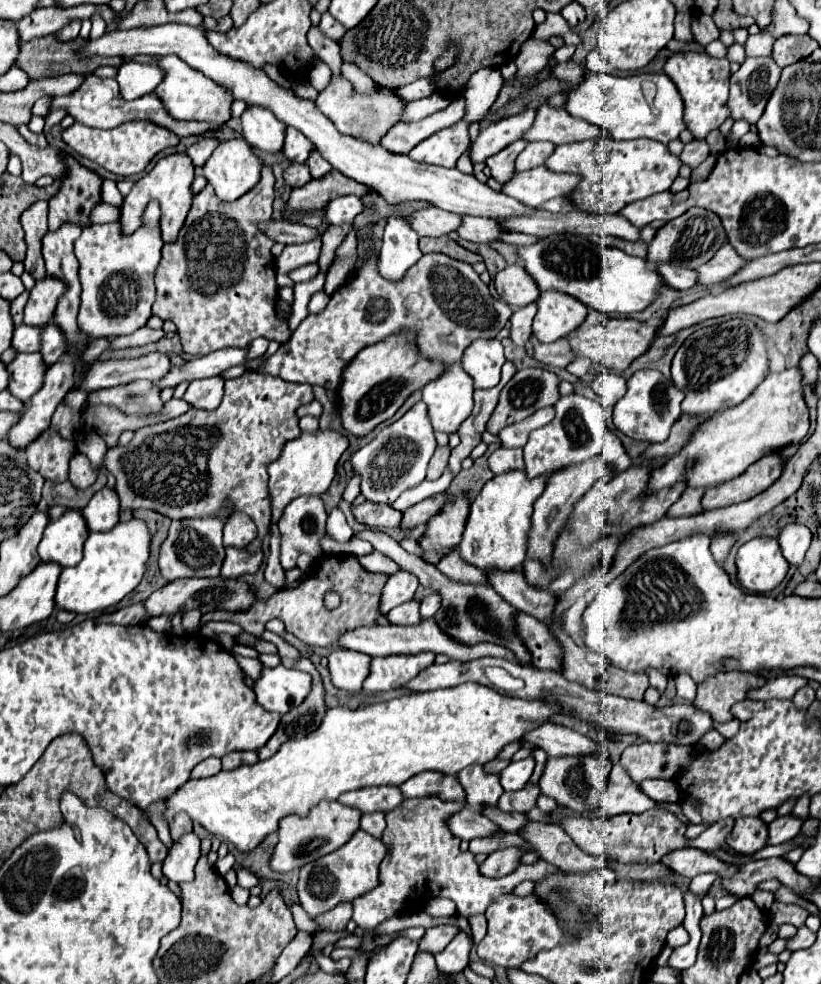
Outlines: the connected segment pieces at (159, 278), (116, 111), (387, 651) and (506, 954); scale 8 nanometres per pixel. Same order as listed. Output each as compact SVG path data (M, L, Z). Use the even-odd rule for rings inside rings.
M269 165L261 169L261 181L249 193L233 203L209 203L205 199L205 189L193 197L191 211L185 219L185 225L179 233L177 243L169 243L163 247L161 263L155 271L155 287L157 299L153 303L153 315L161 317L163 321L173 321L179 331L183 353L187 355L209 355L217 349L225 347L245 347L251 339L265 337L269 341L275 340L286 343L292 332L289 325L277 319L277 283L275 283L275 267L271 247L273 241L265 237L255 221L269 221L271 219L271 205L273 205L273 183L275 177ZM217 219L231 221L235 225L219 225Z
M87 75L83 85L71 93L71 95L63 95L63 97L53 97L53 109L57 107L65 107L69 111L69 115L87 125L87 127L99 127L99 129L113 129L125 121L137 121L137 119L145 119L151 123L157 123L169 131L173 131L179 137L189 137L189 135L203 135L207 131L217 131L219 125L209 125L209 123L199 123L199 121L177 121L173 119L165 107L161 105L161 99L155 93L149 93L141 99L135 101L125 101L119 93L117 93L117 81L115 79L99 79L95 75Z
M435 619L421 621L419 625L411 627L399 627L399 625L369 625L361 629L351 629L349 633L343 633L343 637L337 641L339 647L351 649L365 653L369 657L387 657L387 655L415 655L421 651L431 651L431 653L443 653L449 655L451 659L459 661L471 661L479 657L503 657L509 661L515 661L515 655L509 649L503 649L501 645L491 645L491 643L479 643L479 645L461 645L447 637L435 623Z
M513 893L499 897L485 911L487 935L477 945L477 955L481 961L501 967L519 967L523 961L533 959L541 949L551 949L561 941L567 941L565 931L553 917L547 905L543 905L535 895L515 897Z

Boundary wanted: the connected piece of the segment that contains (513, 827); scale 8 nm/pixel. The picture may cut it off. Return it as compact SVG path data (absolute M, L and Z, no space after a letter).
M499 807L485 809L485 815L491 821L497 821L497 825L507 833L521 833L521 829L529 823L529 819L521 813L503 813Z

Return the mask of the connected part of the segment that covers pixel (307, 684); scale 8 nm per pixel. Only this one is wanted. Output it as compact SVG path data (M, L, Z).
M283 665L263 667L253 691L261 707L283 715L303 703L311 691L311 675Z

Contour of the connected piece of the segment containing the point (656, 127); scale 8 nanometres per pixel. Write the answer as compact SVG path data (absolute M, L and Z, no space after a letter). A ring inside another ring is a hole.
M587 71L577 87L567 89L565 109L569 115L601 127L603 135L615 141L655 139L667 145L685 129L683 99L665 73L615 77Z

